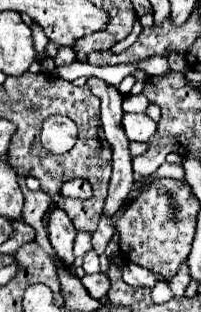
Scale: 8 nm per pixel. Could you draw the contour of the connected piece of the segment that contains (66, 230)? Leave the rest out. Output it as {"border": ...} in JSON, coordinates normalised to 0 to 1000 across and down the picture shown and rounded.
{"border":[[[254,663],[244,689],[244,715],[234,715],[234,760],[254,772],[254,785],[274,792],[284,817],[303,824],[303,837],[343,856],[363,849],[373,824],[363,824],[363,779],[373,779],[373,728],[353,715],[353,702],[323,689],[313,670],[294,663]]]}

